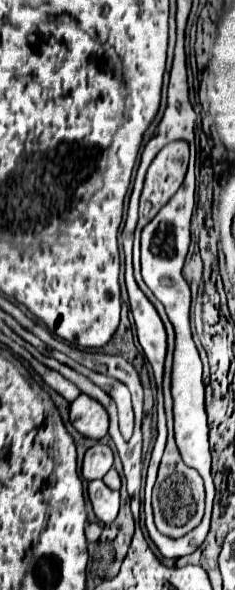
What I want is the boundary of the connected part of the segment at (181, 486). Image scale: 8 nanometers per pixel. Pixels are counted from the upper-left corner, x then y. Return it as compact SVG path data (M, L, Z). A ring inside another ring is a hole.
M167 421L167 427L169 427L169 439L167 439L167 447L165 447L165 453L163 453L163 459L161 459L161 465L159 465L157 483L153 487L153 513L155 513L155 525L163 535L183 537L185 533L189 533L193 527L197 527L201 523L203 507L205 507L205 491L203 491L201 475L195 469L189 469L181 461L179 449L177 449L175 439L173 439L173 421ZM157 491L169 491L169 493L175 493L175 495L171 499L161 501Z

